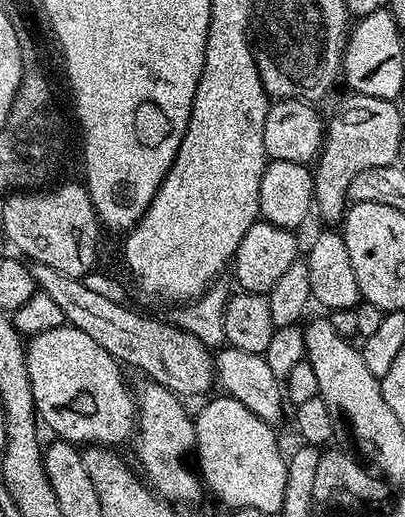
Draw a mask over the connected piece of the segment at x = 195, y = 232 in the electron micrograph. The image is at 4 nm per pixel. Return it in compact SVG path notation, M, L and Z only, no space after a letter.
M201 73L201 81L194 91L193 109L189 117L189 125L185 129L185 137L177 149L177 157L169 169L169 173L161 181L153 201L147 206L147 211L140 217L139 222L126 232L127 240L123 243L123 263L135 282L135 287L143 295L152 295L155 299L164 299L170 305L182 305L191 302L192 299L200 299L220 278L223 270L228 270L229 264L237 253L237 245L241 245L241 237L249 233L249 229L260 218L259 194L261 193L261 177L263 170L269 162L265 149L265 121L269 108L269 96L263 88L261 77L229 77L229 73Z

